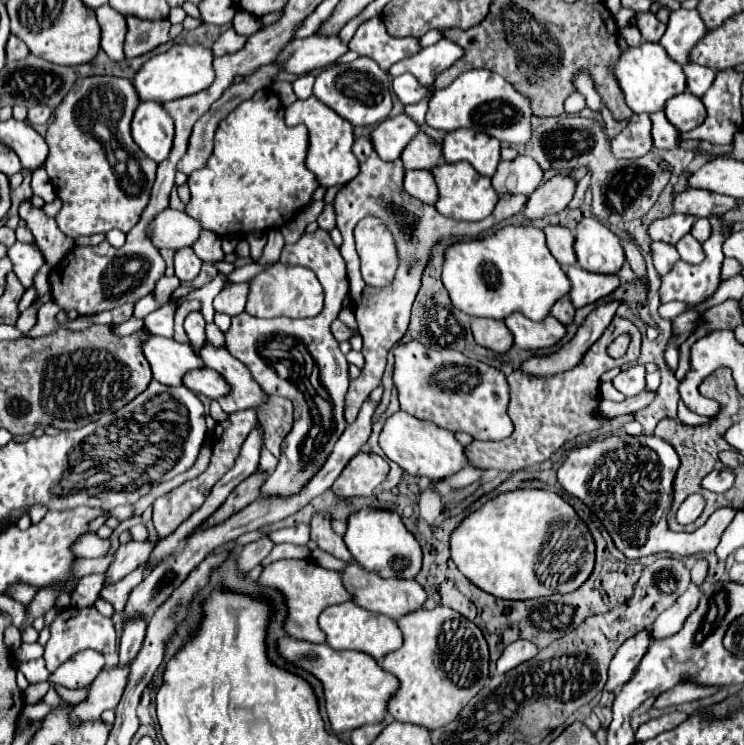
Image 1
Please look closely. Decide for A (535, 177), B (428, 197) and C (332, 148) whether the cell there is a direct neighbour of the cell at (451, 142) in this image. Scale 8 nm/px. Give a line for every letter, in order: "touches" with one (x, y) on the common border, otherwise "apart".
A: touches (496, 169)
B: apart
C: apart

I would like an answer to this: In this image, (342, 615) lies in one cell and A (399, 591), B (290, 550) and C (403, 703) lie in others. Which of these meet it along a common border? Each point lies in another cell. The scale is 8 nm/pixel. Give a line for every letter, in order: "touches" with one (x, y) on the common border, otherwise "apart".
A: touches (373, 611)
B: apart
C: touches (400, 646)

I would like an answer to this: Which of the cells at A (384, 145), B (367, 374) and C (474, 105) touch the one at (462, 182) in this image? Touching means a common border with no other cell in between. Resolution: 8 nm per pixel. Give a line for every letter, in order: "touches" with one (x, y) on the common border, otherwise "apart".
A: apart
B: touches (466, 220)
C: apart

